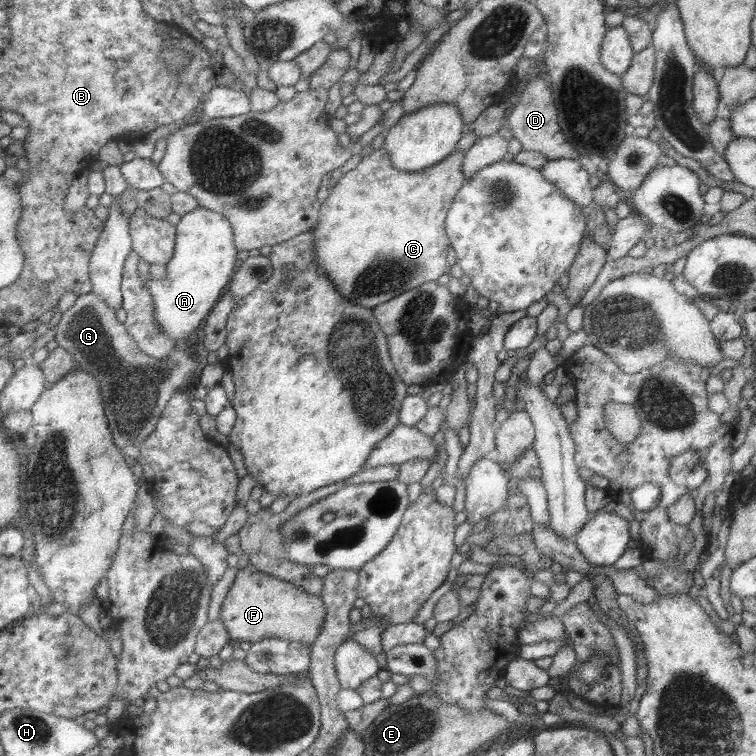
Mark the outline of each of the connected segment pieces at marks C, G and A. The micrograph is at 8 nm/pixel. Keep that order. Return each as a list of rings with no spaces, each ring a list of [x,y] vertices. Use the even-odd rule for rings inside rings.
[[[383,146],[373,149],[357,168],[345,174],[335,186],[330,186],[330,193],[321,205],[316,252],[321,270],[333,278],[341,294],[357,305],[375,309],[449,272],[447,248],[452,243],[448,235],[448,214],[457,193],[467,181],[464,174],[466,156],[465,150],[459,146],[444,162],[432,168],[406,172],[393,167],[392,155]]]
[[[98,294],[81,295],[71,307],[62,314],[54,339],[73,354],[80,368],[89,370],[101,382],[106,414],[119,449],[131,444],[139,448],[155,432],[171,397],[197,370],[194,349],[173,351],[169,357],[156,360],[139,348],[126,323],[117,320],[117,312]]]
[[[201,206],[180,217],[177,228],[176,253],[167,263],[166,276],[158,281],[149,279],[146,286],[151,291],[156,322],[161,330],[175,342],[181,342],[187,336],[196,341],[206,318],[227,292],[240,266],[236,231],[225,214]]]

